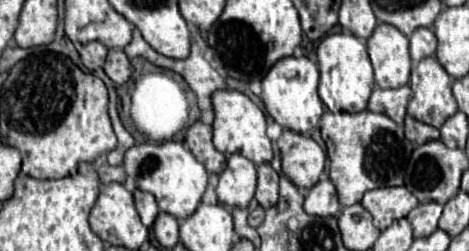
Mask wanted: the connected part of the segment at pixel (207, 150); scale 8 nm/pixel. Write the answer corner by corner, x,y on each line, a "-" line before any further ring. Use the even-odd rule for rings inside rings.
196,121
186,131
186,143
194,157
206,167
208,173
222,173
226,167
226,155
222,155
212,145
212,127
204,125
202,121

